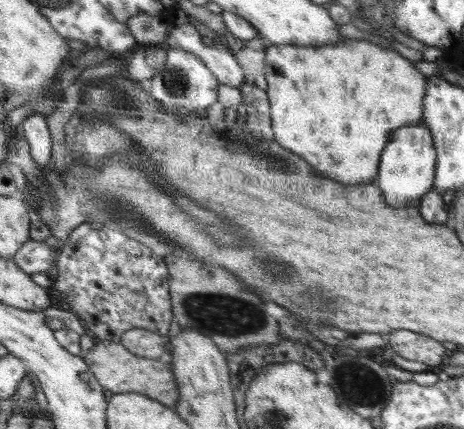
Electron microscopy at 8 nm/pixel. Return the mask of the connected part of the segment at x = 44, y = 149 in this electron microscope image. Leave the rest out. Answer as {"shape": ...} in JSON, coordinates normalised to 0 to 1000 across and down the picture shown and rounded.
{"shape":[[[73,263],[43,291],[52,319],[65,340],[69,371],[86,394],[101,392],[108,382],[112,319],[108,317],[101,277],[93,266]]]}

